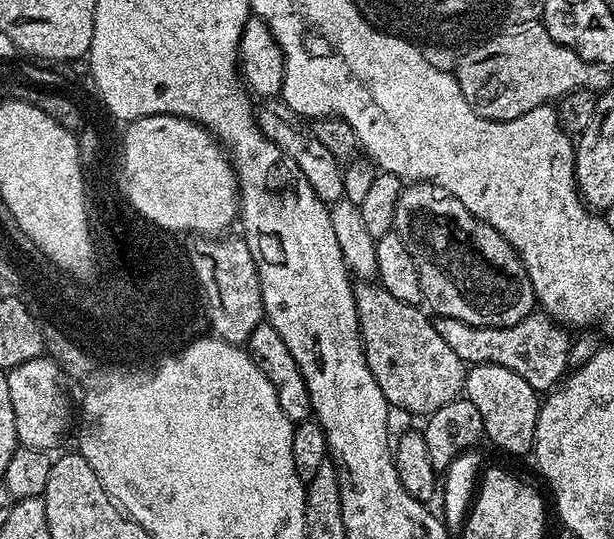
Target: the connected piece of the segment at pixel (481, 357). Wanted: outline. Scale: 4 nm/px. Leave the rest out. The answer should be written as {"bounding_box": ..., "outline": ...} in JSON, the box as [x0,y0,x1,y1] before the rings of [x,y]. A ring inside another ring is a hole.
{"bounding_box":[434,310,572,390],"outline":[[[541,310],[531,312],[511,328],[481,328],[462,324],[456,318],[438,316],[434,320],[434,329],[438,331],[440,338],[444,338],[444,342],[448,342],[452,354],[456,354],[456,358],[460,358],[463,364],[504,366],[520,374],[520,378],[524,378],[528,386],[536,390],[553,389],[567,375],[568,350],[572,343],[571,333]]]}

